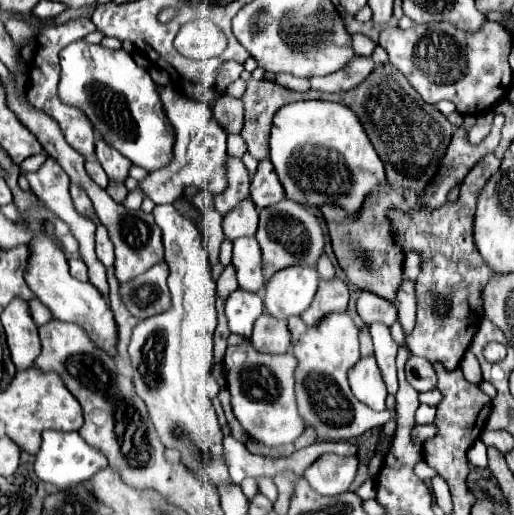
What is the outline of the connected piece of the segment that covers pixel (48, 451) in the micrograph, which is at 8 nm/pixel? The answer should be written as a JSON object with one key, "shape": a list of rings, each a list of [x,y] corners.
{"shape":[[[46,430],[42,434],[42,448],[36,454],[34,472],[40,480],[56,484],[60,488],[66,488],[66,486],[88,480],[92,474],[96,474],[104,466],[108,466],[108,458],[104,456],[104,452],[96,450],[94,446],[88,446],[88,442],[84,442],[84,438],[80,438],[78,432]]]}

